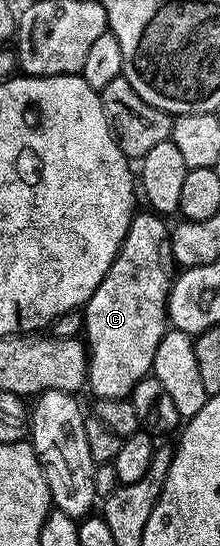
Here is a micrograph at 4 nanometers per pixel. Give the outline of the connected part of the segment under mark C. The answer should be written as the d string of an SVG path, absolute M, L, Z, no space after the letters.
M155 212L136 213L135 217L131 219L129 232L125 236L123 246L119 250L119 254L113 260L113 264L109 268L109 272L105 276L105 280L97 288L97 292L93 292L93 296L86 304L85 313L87 313L87 322L85 318L85 330L87 326L87 338L85 337L85 344L89 349L89 367L87 370L87 381L89 383L89 390L96 394L96 399L107 398L121 398L126 399L136 384L143 378L148 377L152 373L153 367L156 365L155 357L157 356L157 348L161 344L161 340L166 336L169 329L169 317L167 311L167 298L171 295L171 283L177 277L177 263L174 256L171 255L171 230L167 226L168 219L160 216Z

